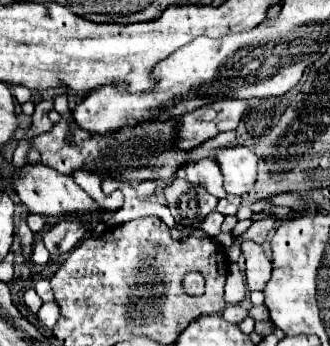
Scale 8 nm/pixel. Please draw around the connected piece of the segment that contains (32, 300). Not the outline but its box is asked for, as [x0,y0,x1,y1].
[24,289,43,314]

